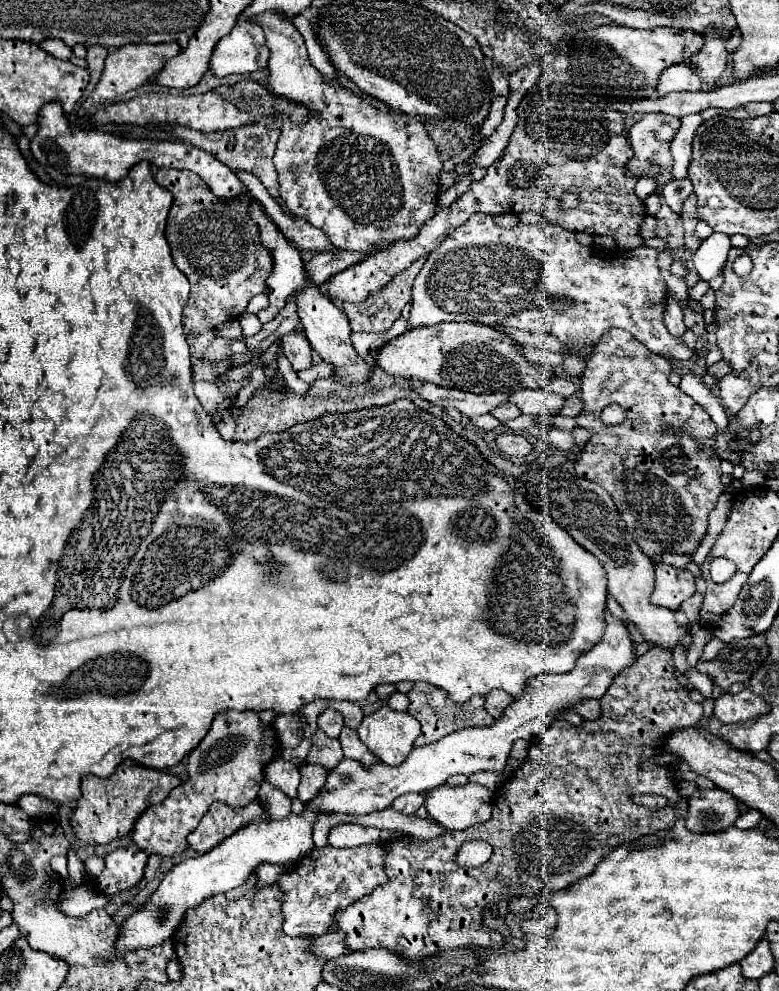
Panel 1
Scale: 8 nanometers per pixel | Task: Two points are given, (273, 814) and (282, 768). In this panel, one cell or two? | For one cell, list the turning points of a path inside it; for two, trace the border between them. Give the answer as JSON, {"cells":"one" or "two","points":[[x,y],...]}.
{"cells":"two","points":[[264,778],[268,780],[269,783],[272,783],[273,787],[280,789],[282,792],[284,792],[286,796],[289,796],[292,799]]}

